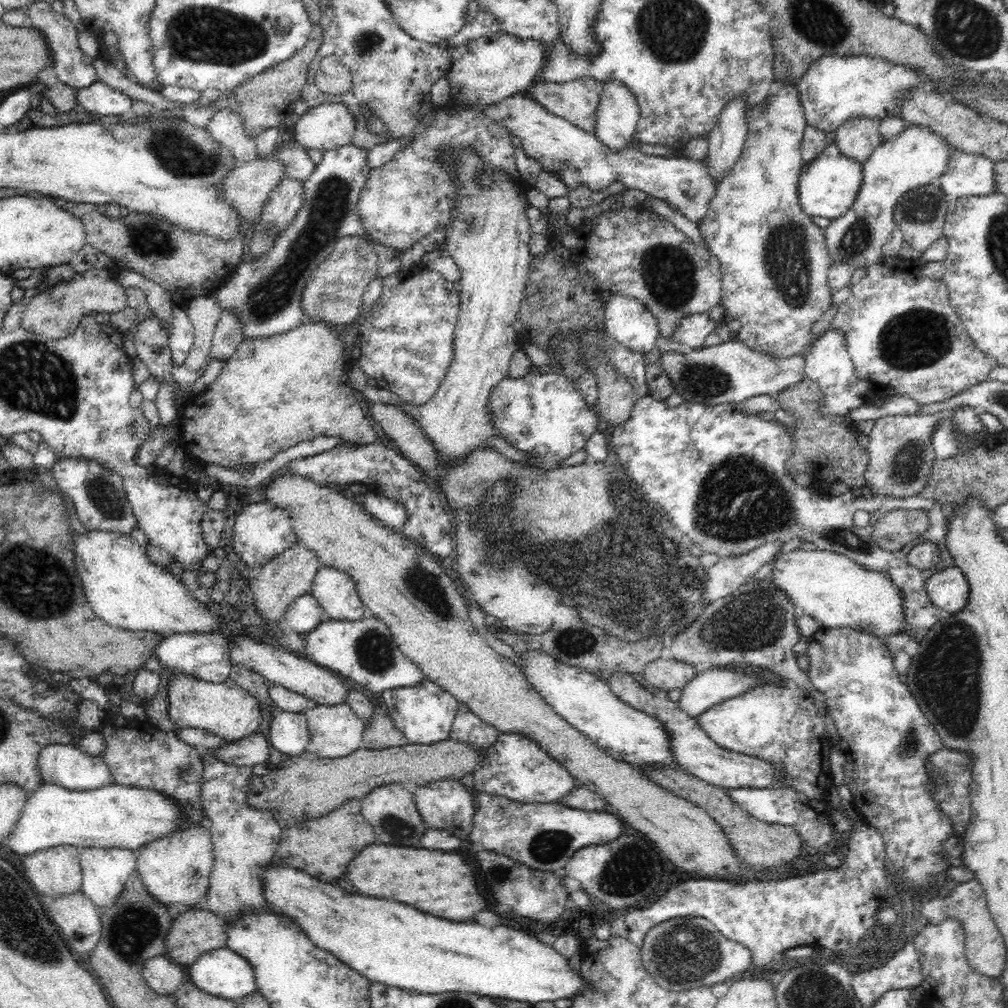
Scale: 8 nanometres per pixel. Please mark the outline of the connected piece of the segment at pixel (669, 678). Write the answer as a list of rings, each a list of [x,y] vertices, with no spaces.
[[[658,658],[644,666],[641,673],[650,686],[665,690],[684,689],[697,675],[690,664]]]

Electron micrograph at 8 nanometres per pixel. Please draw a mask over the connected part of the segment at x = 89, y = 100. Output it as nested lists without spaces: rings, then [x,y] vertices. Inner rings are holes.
[[[94,82],[93,85],[86,88],[76,89],[77,101],[80,106],[83,106],[88,113],[100,116],[120,115],[131,110],[132,98],[122,93],[120,90],[110,87],[106,83]]]

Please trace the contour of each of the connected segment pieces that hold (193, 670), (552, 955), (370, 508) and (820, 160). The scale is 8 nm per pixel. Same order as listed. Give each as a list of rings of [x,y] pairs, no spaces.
[[[212,630],[202,634],[171,634],[163,637],[155,646],[153,656],[158,658],[161,667],[170,668],[172,674],[187,674],[200,681],[224,683],[229,680],[231,660],[227,638],[221,630]]]
[[[272,862],[265,868],[261,878],[264,880],[265,906],[272,913],[288,917],[308,935],[312,945],[340,959],[371,982],[420,994],[470,992],[484,997],[526,1001],[532,1005],[546,1000],[554,1002],[559,998],[574,999],[589,989],[589,984],[581,978],[581,974],[570,969],[570,960],[558,954],[552,946],[543,944],[522,930],[508,926],[486,928],[480,924],[448,922],[400,902],[350,894],[335,883],[321,882],[296,868],[272,865]]]
[[[370,492],[362,494],[360,498],[362,498],[363,509],[374,519],[394,530],[403,528],[408,518],[408,511],[399,501]]]
[[[836,143],[825,146],[820,156],[805,164],[800,171],[798,196],[800,207],[808,216],[835,219],[841,217],[856,202],[863,177],[863,163],[856,162],[838,150]]]

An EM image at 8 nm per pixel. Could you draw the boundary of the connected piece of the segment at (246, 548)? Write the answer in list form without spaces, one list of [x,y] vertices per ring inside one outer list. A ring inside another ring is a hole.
[[[266,500],[253,504],[249,503],[242,508],[234,520],[233,532],[234,550],[251,572],[275,556],[282,554],[286,549],[292,548],[294,544],[299,543],[288,513],[283,508],[268,503]]]

